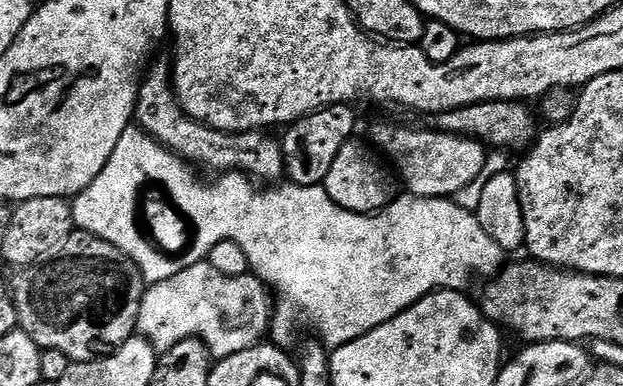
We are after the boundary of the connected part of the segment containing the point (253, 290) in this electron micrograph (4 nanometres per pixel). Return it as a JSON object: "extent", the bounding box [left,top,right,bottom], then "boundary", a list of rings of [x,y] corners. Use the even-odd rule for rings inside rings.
{"extent":[137,262,275,361],"boundary":[[[207,262],[189,264],[187,270],[146,287],[145,298],[137,319],[140,335],[149,341],[149,345],[158,354],[171,350],[171,346],[183,342],[183,338],[195,336],[206,344],[214,361],[222,360],[266,339],[275,308],[272,303],[269,305],[269,296],[265,291],[266,285],[256,275],[224,276],[219,274],[219,270],[215,270],[215,266]]]}

